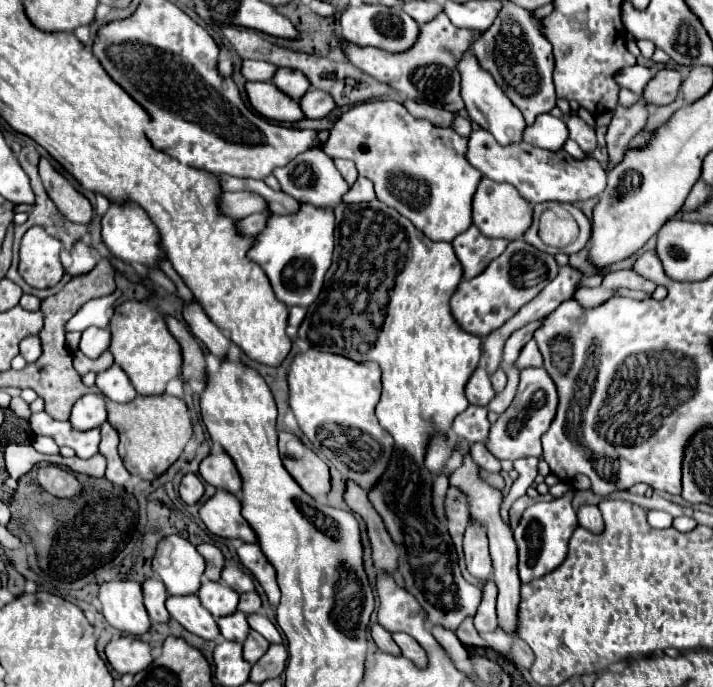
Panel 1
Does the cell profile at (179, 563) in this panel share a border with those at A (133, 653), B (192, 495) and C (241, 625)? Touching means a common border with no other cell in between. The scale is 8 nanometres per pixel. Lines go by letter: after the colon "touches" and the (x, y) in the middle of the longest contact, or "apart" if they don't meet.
A: apart
B: apart
C: apart

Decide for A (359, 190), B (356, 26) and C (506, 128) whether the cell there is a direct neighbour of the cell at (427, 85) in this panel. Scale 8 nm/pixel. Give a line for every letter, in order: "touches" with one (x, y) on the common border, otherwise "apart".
A: apart
B: touches (384, 49)
C: touches (459, 82)

